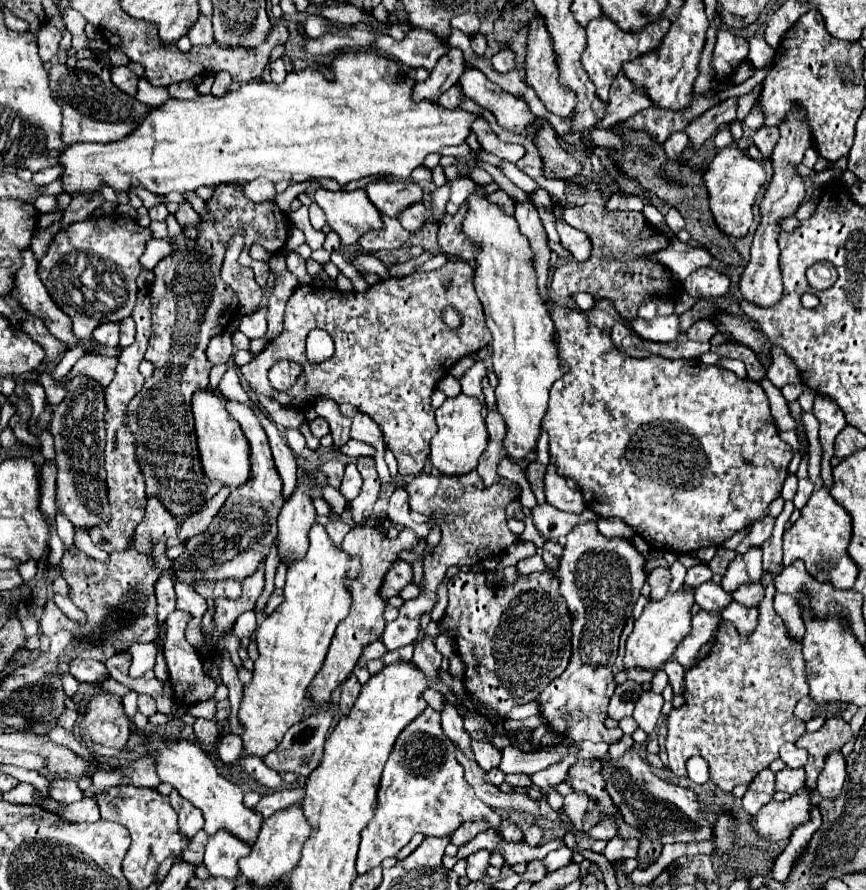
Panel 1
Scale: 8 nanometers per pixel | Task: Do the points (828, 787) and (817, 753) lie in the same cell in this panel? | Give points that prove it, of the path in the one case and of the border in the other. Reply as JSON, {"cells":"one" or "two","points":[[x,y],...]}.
{"cells":"two","points":[[815,791],[816,782],[819,773],[822,771],[826,756],[833,753],[833,751],[841,750]]}

